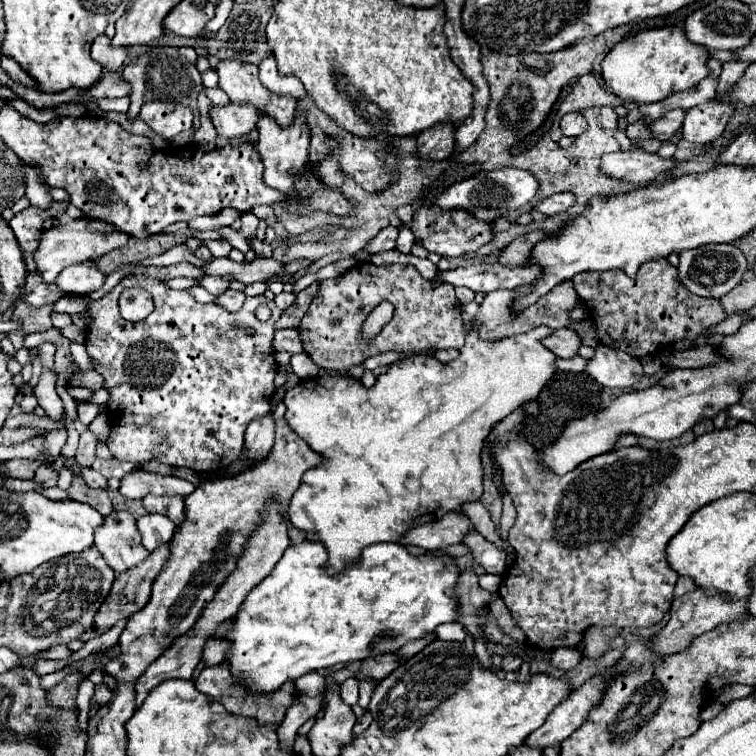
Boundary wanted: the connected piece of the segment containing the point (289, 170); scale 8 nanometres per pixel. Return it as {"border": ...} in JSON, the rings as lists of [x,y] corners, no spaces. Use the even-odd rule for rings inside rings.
{"border":[[[299,111],[287,127],[281,127],[271,115],[259,113],[257,129],[259,129],[257,149],[259,149],[259,153],[263,157],[263,165],[265,165],[265,173],[263,173],[265,183],[269,187],[279,189],[283,195],[293,195],[293,191],[295,191],[293,185],[299,179],[299,173],[305,169],[305,161],[309,155],[309,125],[305,121],[305,113]]]}

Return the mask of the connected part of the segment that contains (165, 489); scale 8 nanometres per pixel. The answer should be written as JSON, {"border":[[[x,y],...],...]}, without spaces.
{"border":[[[129,471],[121,479],[119,493],[125,499],[143,499],[145,495],[189,495],[195,491],[195,485],[179,477],[163,477],[149,471]]]}

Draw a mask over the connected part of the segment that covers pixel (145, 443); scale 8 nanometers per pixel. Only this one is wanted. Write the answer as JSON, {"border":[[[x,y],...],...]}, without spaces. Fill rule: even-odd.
{"border":[[[129,275],[129,277],[135,277],[135,279],[121,279],[107,295],[103,295],[99,301],[91,301],[89,307],[87,307],[87,317],[89,317],[89,325],[85,329],[85,347],[87,347],[87,353],[91,357],[91,365],[97,373],[103,375],[103,387],[109,391],[109,419],[111,419],[111,435],[107,439],[107,447],[109,451],[117,457],[117,459],[123,459],[123,461],[131,461],[135,465],[139,463],[145,463],[145,461],[159,461],[159,463],[165,463],[165,465],[171,465],[171,467],[187,467],[187,469],[193,469],[195,473],[215,473],[215,471],[223,471],[233,459],[237,459],[239,451],[243,449],[243,435],[245,435],[245,429],[249,425],[249,421],[253,421],[255,417],[261,417],[265,413],[271,411],[271,395],[275,393],[275,385],[273,385],[273,379],[275,379],[275,373],[277,373],[277,361],[275,361],[275,349],[273,349],[273,335],[275,335],[275,323],[277,319],[281,317],[281,309],[275,307],[273,301],[267,301],[265,295],[259,295],[259,297],[247,297],[245,305],[231,313],[227,309],[223,309],[221,305],[215,305],[215,303],[209,303],[209,305],[203,305],[199,301],[195,301],[195,297],[189,293],[189,291],[177,291],[177,289],[169,289],[165,285],[165,281],[161,279],[155,279],[155,277],[149,277],[149,275]],[[125,287],[143,287],[147,289],[151,295],[153,295],[153,301],[155,301],[155,311],[145,319],[145,321],[125,321],[119,313],[117,313],[117,299],[121,295],[121,291]],[[259,305],[269,305],[273,315],[269,321],[261,323],[257,321],[255,317],[255,309]],[[243,327],[253,327],[255,329],[255,335],[245,335]],[[157,375],[169,375],[165,379],[165,383],[161,387],[157,387]]]}

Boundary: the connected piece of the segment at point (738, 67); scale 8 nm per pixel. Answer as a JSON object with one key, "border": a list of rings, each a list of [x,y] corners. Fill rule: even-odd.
{"border":[[[731,61],[731,63],[723,63],[723,73],[719,77],[719,91],[717,91],[717,97],[725,95],[727,91],[733,89],[735,81],[745,73],[745,69],[749,67],[747,61]]]}

